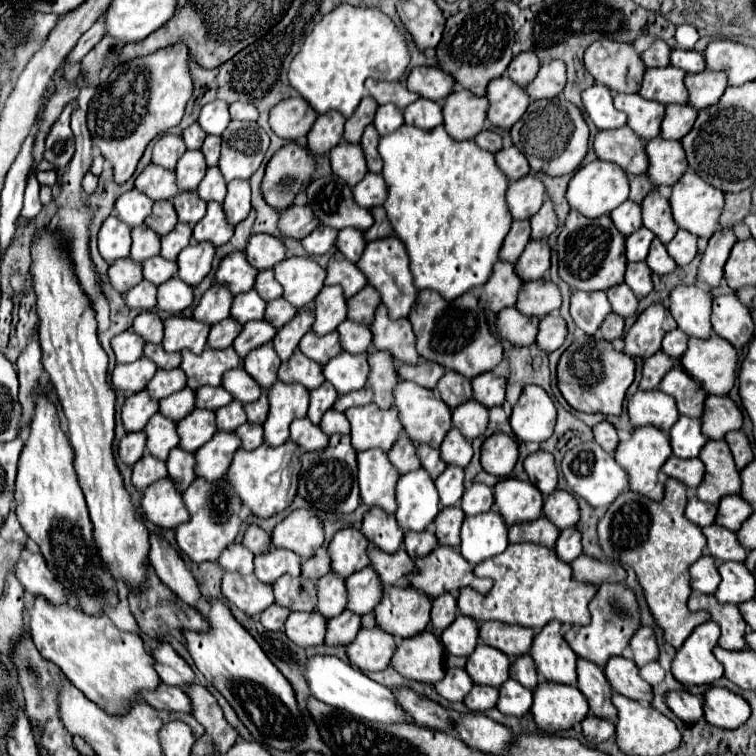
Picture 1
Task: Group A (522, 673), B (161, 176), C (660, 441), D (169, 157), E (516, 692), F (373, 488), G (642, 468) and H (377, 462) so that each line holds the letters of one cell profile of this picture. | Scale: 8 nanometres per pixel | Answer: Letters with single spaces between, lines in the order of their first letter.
A
B
C G
D
E
F H

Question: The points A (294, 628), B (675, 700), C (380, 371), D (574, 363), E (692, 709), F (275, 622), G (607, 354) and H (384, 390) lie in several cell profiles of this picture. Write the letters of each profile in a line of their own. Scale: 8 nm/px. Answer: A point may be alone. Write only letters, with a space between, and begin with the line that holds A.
A
B E
C H
D G
F

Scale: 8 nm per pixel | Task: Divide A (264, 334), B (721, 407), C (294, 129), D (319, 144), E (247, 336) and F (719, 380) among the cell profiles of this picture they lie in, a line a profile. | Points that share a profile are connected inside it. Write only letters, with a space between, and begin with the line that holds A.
A E
B
C
D
F

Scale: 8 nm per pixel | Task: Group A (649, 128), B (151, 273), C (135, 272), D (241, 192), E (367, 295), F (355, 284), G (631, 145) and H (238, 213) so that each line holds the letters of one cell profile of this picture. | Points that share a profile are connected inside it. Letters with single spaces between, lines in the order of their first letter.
A
B
C
D H
E
F
G

